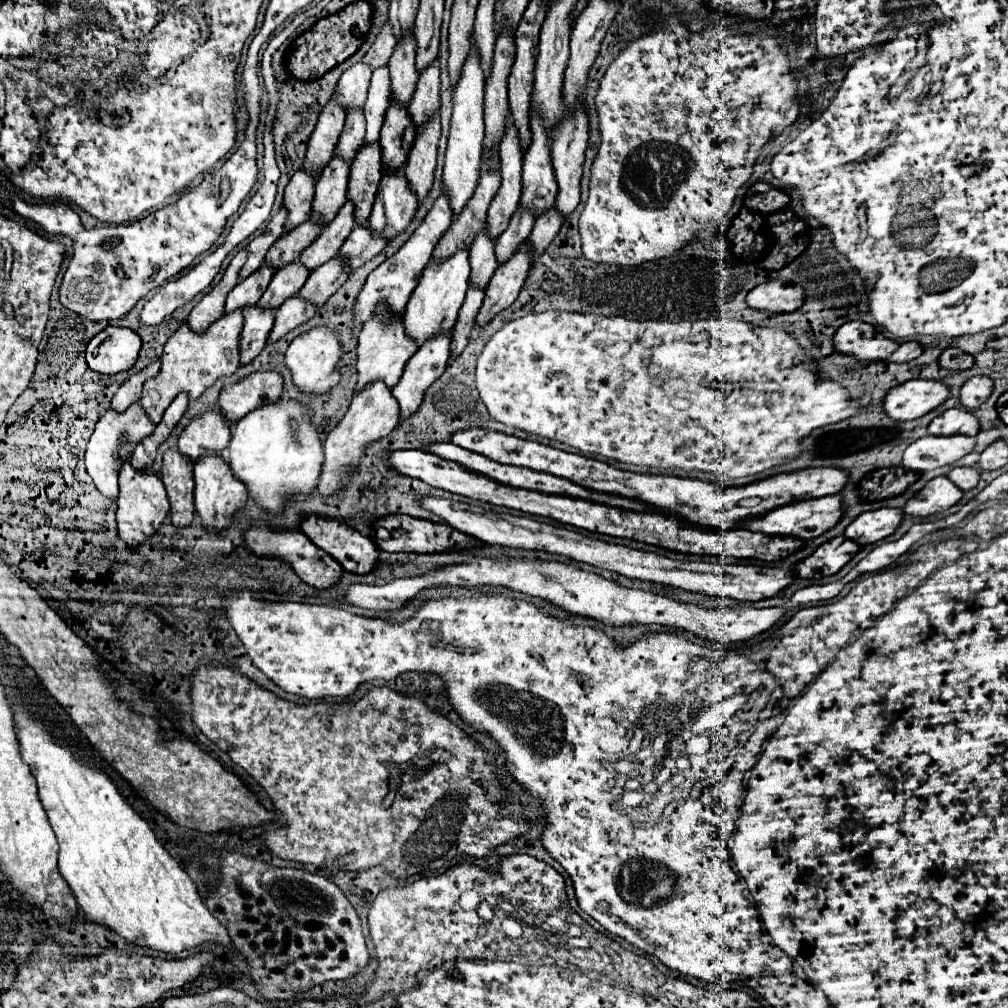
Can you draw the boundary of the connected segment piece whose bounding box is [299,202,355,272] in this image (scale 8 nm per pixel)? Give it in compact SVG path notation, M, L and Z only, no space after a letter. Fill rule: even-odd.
M345 202L341 206L339 214L335 216L335 220L321 230L321 236L317 236L317 240L313 240L313 244L309 244L309 248L305 248L305 252L301 252L299 262L309 272L313 272L315 268L325 264L327 260L335 258L339 254L341 244L347 240L349 232L353 230L353 226L355 226L353 204Z

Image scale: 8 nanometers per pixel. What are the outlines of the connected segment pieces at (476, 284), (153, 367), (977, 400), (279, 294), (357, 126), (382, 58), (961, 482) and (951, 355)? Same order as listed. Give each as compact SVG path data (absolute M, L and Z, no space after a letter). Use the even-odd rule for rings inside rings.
M487 228L475 238L471 250L469 250L469 262L471 262L471 276L469 284L473 288L485 290L493 272L497 270L497 258L493 256L493 240L489 240Z
M155 360L155 362L151 362L145 370L137 372L137 374L133 374L129 380L125 380L125 382L121 384L121 388L117 390L117 394L113 396L111 408L113 408L115 412L125 412L131 404L139 402L139 398L141 398L141 388L143 388L145 380L155 378L155 376L159 374L159 368L161 368L161 360Z
M973 376L961 388L961 404L967 410L979 408L993 392L993 378L989 376Z
M299 262L289 264L289 268L281 268L281 272L273 274L273 280L271 280L267 292L261 296L257 306L263 310L279 308L287 298L295 296L303 288L307 276L309 276L309 272L305 268L301 268Z
M349 110L335 154L345 162L351 162L357 150L363 148L363 138L365 138L365 116L361 110Z
M385 24L385 28L379 32L375 44L369 48L369 52L363 56L363 62L369 66L369 68L381 68L389 62L393 50L395 50L395 36L391 34L391 24Z
M953 468L949 472L949 480L953 480L961 490L971 490L979 484L979 470L977 468Z
M947 348L947 350L941 354L939 362L941 362L943 368L949 368L949 370L967 370L967 368L973 366L975 360L973 360L971 354L963 352L963 350L959 350L959 348Z

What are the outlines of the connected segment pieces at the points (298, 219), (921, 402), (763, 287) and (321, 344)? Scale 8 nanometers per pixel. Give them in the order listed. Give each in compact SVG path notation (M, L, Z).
M299 170L285 188L285 200L283 200L283 206L287 210L285 232L291 232L293 228L309 220L313 194L315 194L315 178L305 174L305 170Z
M909 380L885 396L885 412L893 420L915 420L949 398L949 386L939 380Z
M771 280L759 284L747 294L747 304L757 310L767 312L795 312L805 302L805 290L789 282Z
M315 328L307 334L301 334L289 344L285 352L285 364L291 370L293 384L303 394L327 394L333 386L337 386L341 378L339 356L341 356L341 344L337 340L337 334L331 332L329 328Z

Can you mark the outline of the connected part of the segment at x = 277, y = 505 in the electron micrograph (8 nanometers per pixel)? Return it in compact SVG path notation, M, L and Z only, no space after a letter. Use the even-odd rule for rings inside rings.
M295 400L263 404L241 418L229 442L229 466L233 476L247 486L249 496L261 510L271 514L283 512L287 496L313 494L323 464L323 446L317 428L307 416L307 406Z

